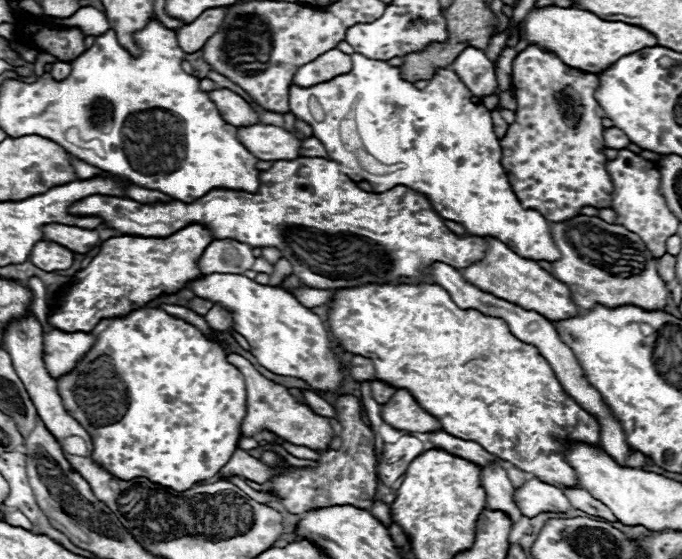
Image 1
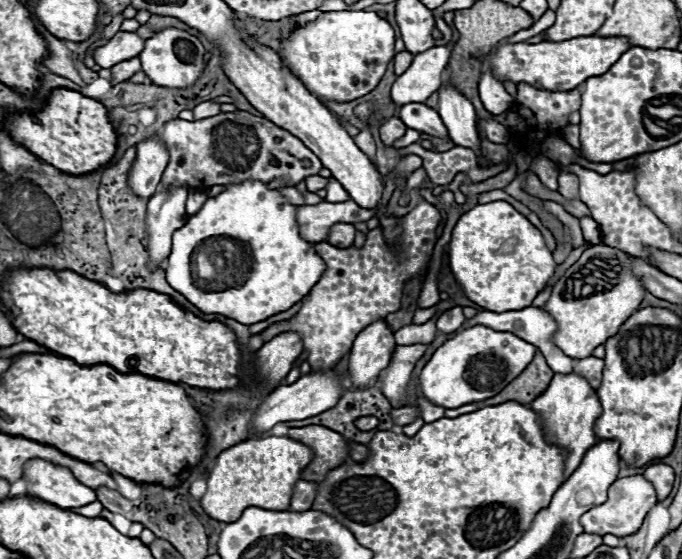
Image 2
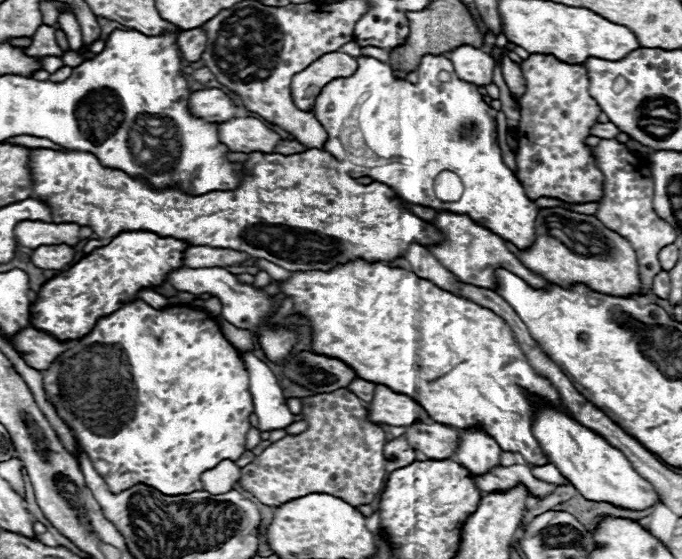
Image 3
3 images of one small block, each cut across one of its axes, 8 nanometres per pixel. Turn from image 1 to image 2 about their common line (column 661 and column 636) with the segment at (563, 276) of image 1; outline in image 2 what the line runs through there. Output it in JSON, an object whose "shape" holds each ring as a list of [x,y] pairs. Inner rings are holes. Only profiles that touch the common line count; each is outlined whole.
{"shape":[[[594,244],[586,248],[576,264],[572,264],[564,276],[554,284],[552,296],[544,310],[558,322],[554,344],[570,358],[592,356],[594,348],[616,336],[618,328],[638,310],[644,300],[646,288],[632,274],[632,258],[624,250]],[[578,292],[586,292],[584,296]]]}

